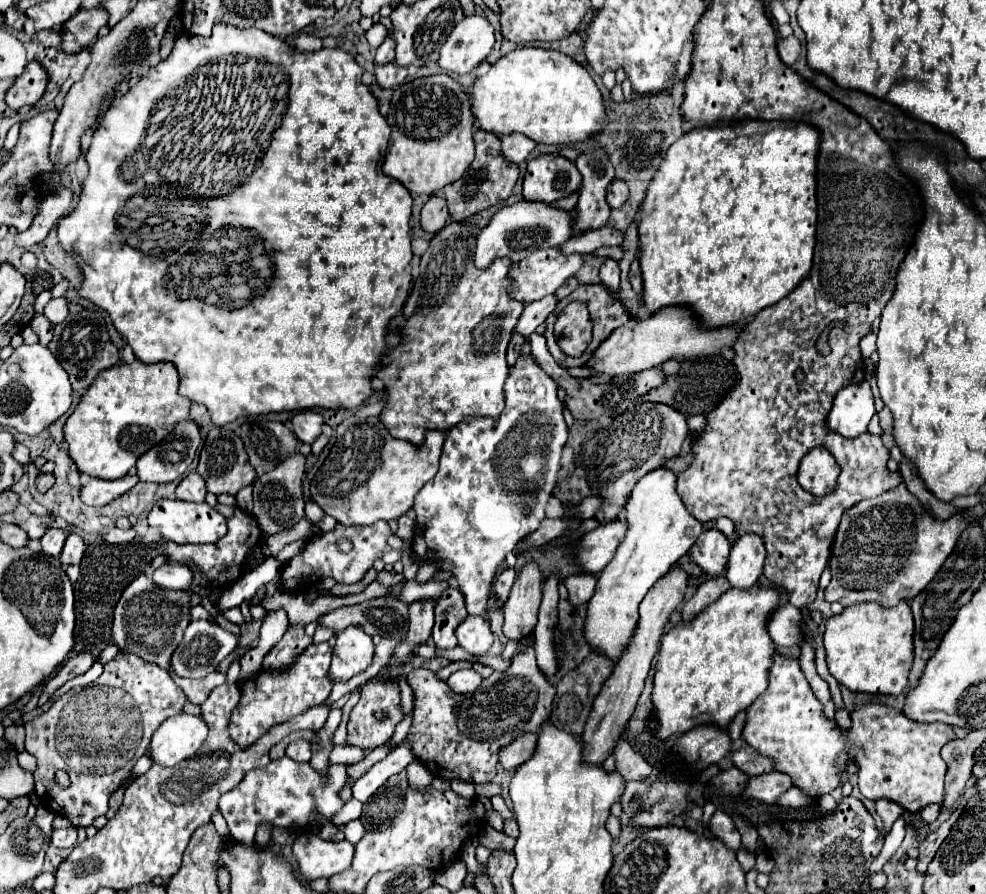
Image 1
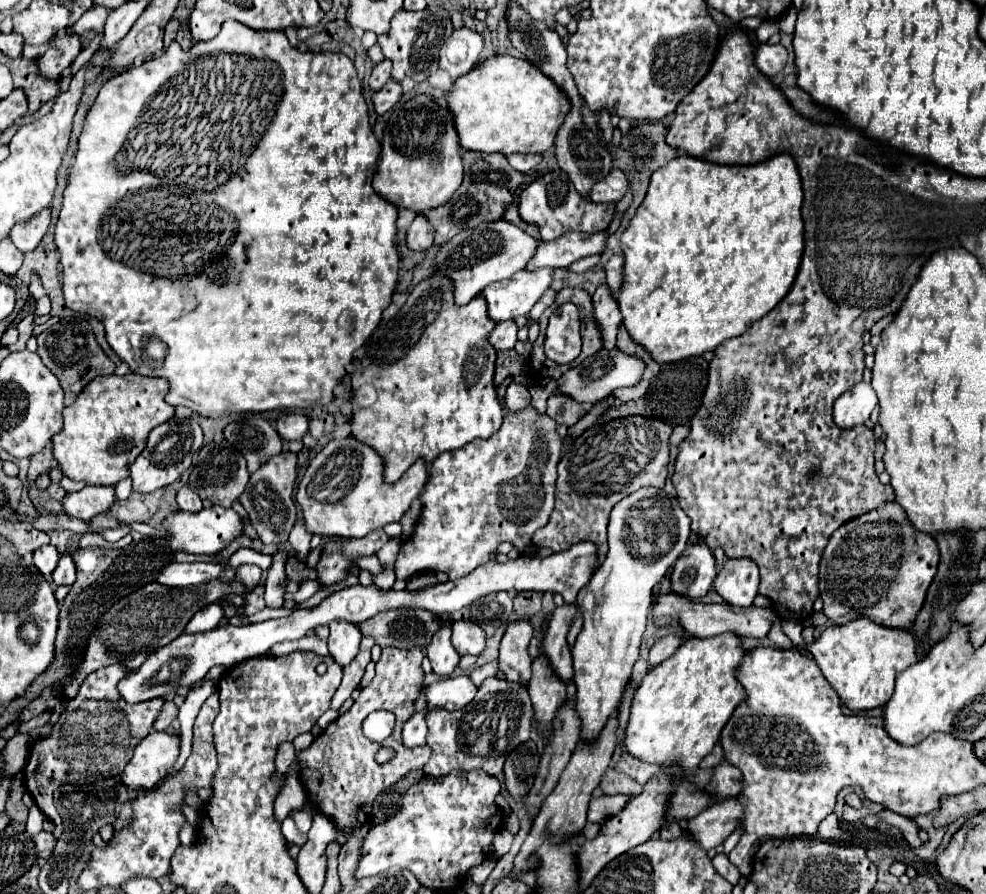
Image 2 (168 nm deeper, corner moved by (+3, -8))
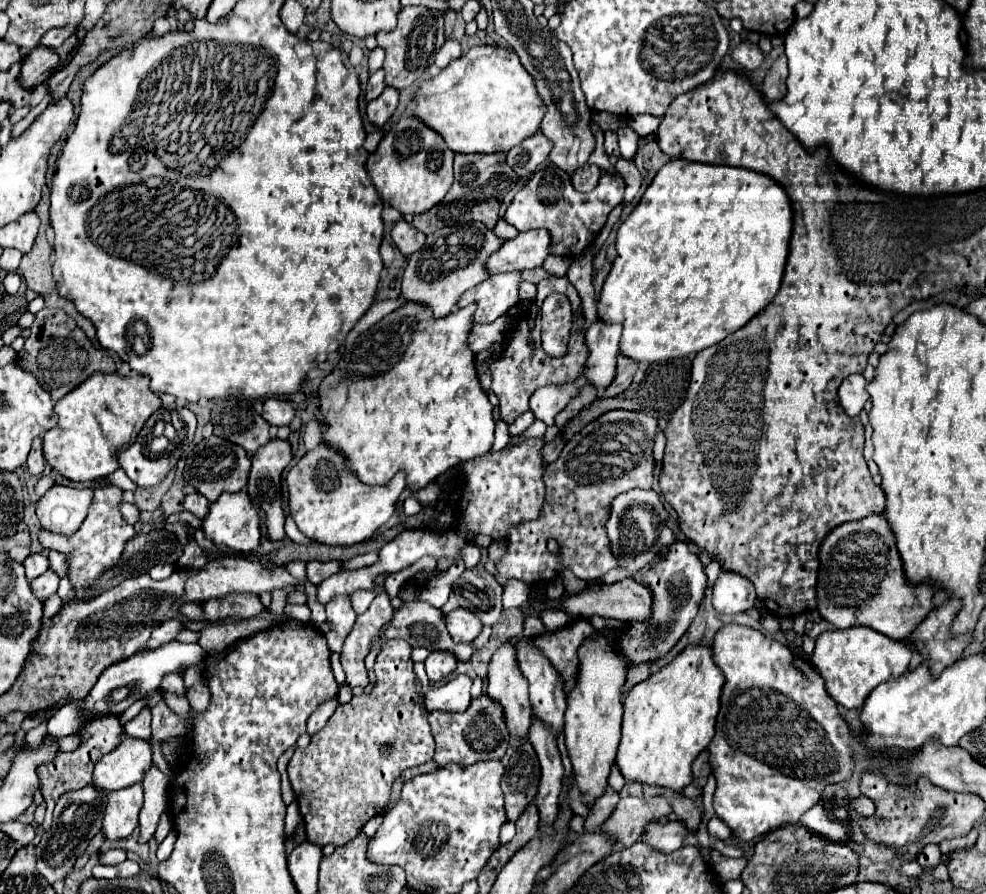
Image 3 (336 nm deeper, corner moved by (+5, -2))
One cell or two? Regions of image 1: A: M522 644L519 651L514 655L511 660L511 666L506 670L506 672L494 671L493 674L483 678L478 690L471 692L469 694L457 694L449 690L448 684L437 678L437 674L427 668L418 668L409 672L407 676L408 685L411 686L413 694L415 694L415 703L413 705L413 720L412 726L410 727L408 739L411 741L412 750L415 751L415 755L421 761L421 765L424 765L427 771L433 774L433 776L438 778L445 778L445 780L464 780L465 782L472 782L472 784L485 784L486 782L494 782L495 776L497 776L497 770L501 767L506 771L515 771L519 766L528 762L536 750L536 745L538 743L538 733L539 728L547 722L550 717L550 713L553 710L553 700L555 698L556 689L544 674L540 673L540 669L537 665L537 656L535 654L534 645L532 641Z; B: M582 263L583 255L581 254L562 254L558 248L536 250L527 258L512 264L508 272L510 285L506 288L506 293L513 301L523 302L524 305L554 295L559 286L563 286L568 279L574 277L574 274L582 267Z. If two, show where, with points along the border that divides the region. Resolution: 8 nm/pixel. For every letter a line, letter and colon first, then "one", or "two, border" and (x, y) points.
A: two, border (537, 733), (522, 733), (503, 747), (498, 752), (498, 764), (500, 766)
B: one

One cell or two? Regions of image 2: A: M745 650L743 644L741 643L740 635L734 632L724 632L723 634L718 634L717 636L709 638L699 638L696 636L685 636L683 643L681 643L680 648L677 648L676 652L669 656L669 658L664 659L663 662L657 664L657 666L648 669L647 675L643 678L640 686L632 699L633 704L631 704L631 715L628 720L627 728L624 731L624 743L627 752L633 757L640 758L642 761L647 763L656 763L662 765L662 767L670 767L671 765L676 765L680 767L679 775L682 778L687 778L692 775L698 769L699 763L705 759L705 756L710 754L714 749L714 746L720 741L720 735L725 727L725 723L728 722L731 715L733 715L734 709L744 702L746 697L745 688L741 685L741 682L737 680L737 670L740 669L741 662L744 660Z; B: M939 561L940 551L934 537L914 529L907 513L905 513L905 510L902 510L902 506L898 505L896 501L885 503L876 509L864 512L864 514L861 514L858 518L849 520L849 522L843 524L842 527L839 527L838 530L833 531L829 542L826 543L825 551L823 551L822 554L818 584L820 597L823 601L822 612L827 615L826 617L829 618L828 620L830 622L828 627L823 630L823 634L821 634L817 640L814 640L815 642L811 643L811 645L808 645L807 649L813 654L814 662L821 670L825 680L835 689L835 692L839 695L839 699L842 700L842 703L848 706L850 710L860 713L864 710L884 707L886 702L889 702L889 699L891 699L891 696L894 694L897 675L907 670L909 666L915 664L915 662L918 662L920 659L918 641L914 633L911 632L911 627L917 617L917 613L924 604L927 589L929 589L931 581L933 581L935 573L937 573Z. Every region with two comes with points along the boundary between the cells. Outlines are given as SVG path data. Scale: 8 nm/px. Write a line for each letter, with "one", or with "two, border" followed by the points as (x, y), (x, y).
A: one
B: two, border (829, 624), (844, 624), (857, 617), (866, 616), (890, 628), (910, 628)

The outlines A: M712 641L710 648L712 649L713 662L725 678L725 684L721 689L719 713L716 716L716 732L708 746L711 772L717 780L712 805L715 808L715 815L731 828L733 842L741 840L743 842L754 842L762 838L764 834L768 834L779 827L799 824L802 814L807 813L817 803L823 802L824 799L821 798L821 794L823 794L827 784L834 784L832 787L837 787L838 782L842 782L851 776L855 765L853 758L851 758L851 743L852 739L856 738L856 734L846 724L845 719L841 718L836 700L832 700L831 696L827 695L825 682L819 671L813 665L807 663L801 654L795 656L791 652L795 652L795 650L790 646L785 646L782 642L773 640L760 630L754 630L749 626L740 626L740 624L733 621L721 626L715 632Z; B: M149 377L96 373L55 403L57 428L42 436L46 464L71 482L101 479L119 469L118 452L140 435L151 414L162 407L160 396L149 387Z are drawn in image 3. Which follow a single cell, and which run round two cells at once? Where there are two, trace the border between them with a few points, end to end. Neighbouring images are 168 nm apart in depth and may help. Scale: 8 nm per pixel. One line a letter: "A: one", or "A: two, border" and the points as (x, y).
A: one
B: one

